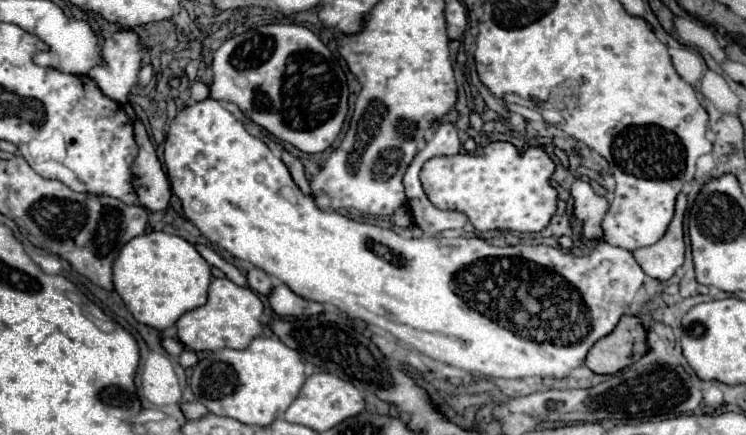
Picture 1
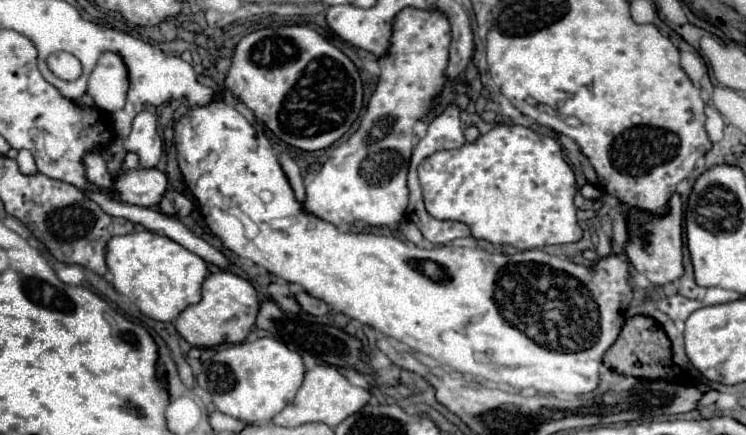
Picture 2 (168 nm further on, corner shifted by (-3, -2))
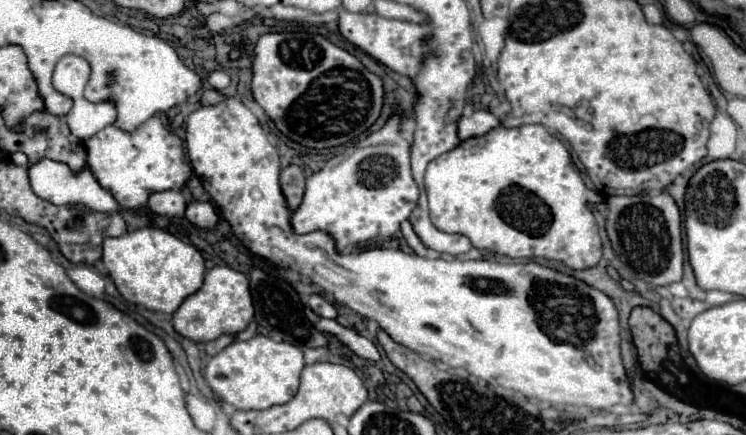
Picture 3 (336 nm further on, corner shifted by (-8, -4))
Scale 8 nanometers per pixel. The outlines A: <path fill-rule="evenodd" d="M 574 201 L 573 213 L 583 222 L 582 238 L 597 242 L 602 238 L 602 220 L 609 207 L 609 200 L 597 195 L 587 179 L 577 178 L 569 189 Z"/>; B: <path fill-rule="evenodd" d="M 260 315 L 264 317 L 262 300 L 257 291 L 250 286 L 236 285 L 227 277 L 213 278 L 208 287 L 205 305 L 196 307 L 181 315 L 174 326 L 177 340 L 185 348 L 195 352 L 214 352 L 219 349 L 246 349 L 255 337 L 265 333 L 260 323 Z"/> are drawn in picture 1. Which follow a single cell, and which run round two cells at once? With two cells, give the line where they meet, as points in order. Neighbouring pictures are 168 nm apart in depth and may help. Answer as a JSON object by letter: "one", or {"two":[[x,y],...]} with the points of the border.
{"A":"one","B":"one"}

